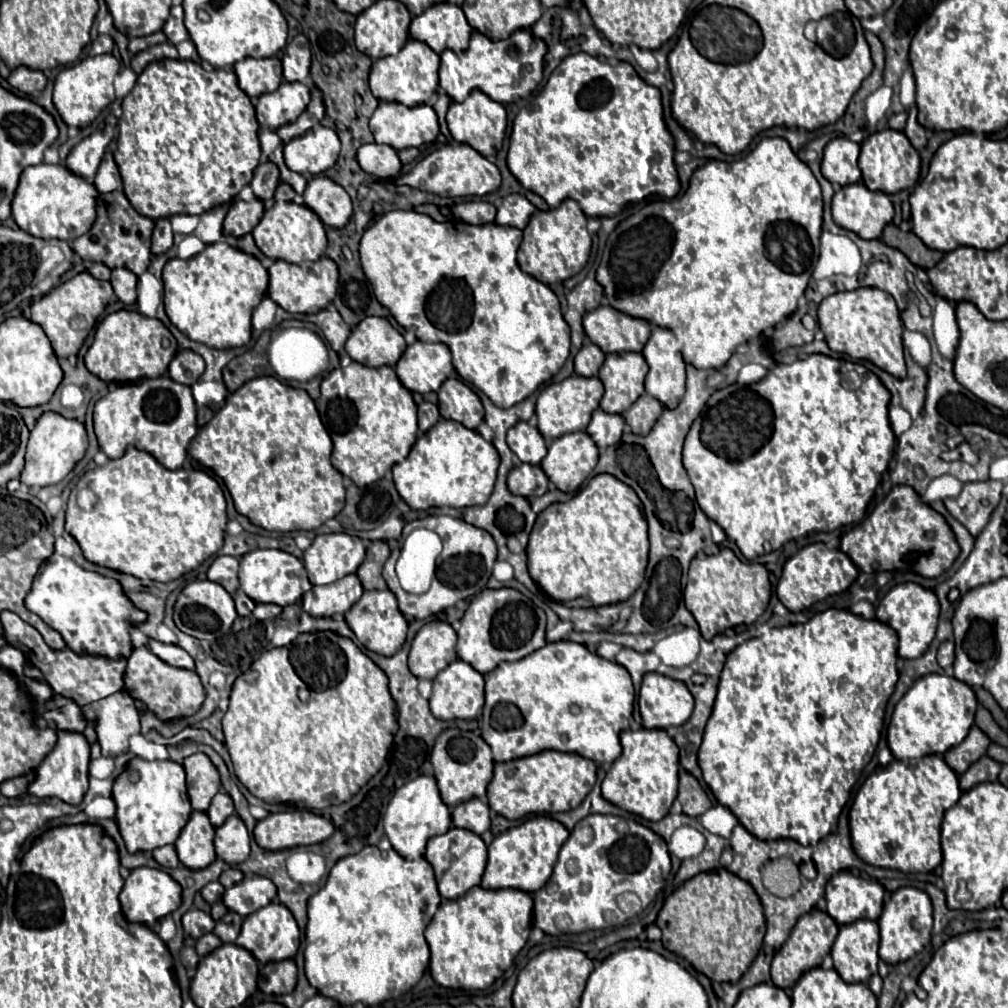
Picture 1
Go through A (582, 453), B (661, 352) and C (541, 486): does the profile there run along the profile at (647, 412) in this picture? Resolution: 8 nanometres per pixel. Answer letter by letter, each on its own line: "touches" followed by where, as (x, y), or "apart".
A: apart
B: touches (655, 399)
C: apart

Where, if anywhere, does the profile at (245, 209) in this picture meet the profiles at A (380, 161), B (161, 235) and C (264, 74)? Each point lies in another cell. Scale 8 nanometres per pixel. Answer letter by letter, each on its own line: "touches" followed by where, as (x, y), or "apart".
A: apart
B: apart
C: apart

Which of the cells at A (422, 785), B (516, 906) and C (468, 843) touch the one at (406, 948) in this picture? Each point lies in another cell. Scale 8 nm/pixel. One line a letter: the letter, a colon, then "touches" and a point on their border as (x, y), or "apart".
A: touches (405, 858)
B: touches (425, 937)
C: touches (434, 877)

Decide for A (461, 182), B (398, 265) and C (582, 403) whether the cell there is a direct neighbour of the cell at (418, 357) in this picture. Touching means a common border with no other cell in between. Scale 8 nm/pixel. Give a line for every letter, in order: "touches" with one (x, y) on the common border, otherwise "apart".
A: apart
B: touches (447, 348)
C: apart

